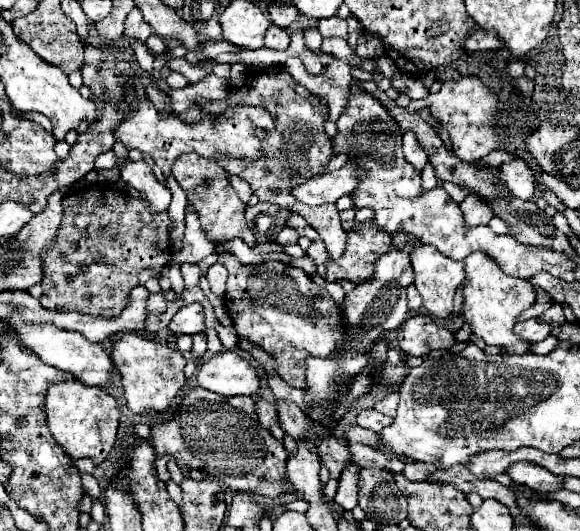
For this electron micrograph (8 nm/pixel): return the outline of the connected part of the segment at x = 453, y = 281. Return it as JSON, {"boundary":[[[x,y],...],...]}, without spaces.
{"boundary":[[[420,246],[410,250],[410,262],[414,268],[414,286],[424,298],[424,308],[434,318],[448,318],[452,312],[452,300],[456,294],[456,288],[464,282],[464,262],[456,262],[444,254],[440,254],[434,246]]]}

